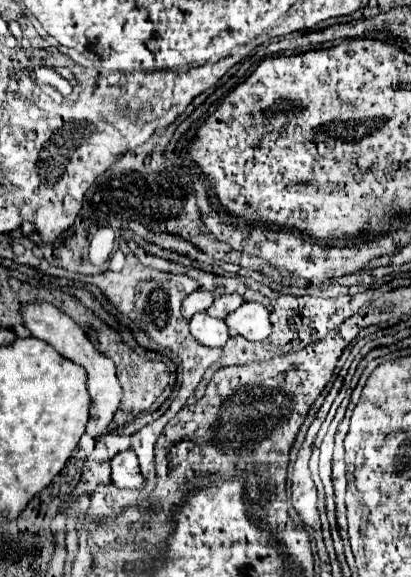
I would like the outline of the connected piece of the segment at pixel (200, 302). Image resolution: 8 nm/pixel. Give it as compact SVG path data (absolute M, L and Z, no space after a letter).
M198 290L198 292L190 294L190 296L182 302L182 316L184 316L186 320L190 320L194 314L206 312L206 310L212 306L212 302L214 302L214 296L212 296L210 292Z

